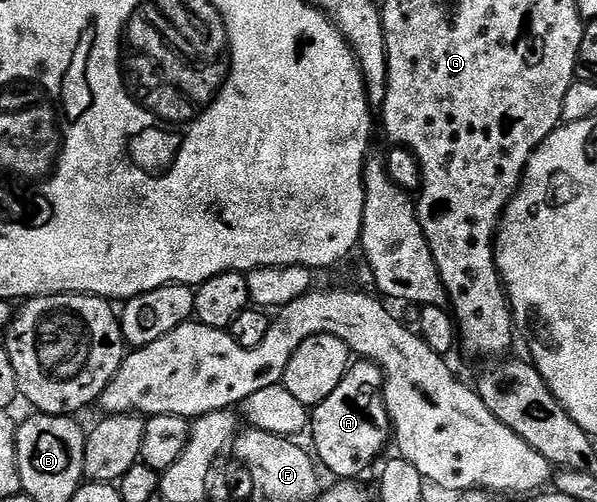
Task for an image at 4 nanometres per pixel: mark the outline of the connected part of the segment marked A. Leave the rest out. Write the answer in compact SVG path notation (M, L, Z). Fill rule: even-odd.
M360 359L349 368L342 383L338 383L338 387L330 391L327 399L311 410L311 448L315 460L323 468L325 465L333 473L333 478L359 478L359 473L366 472L375 463L376 456L390 445L393 427L388 418L388 408L384 405L383 387L384 375L380 366Z

